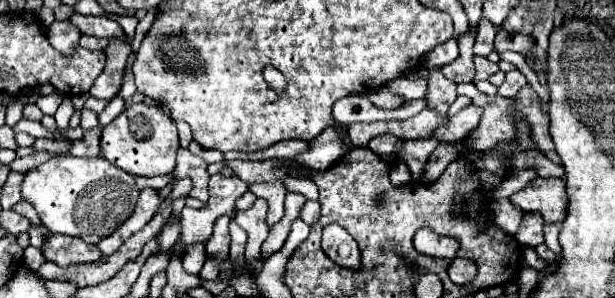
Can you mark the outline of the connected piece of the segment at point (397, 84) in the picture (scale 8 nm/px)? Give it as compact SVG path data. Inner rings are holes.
M398 77L398 79L392 79L390 83L386 83L386 87L394 95L400 95L402 99L412 101L412 99L422 99L426 95L428 85L426 85L426 81L412 81L406 77Z

